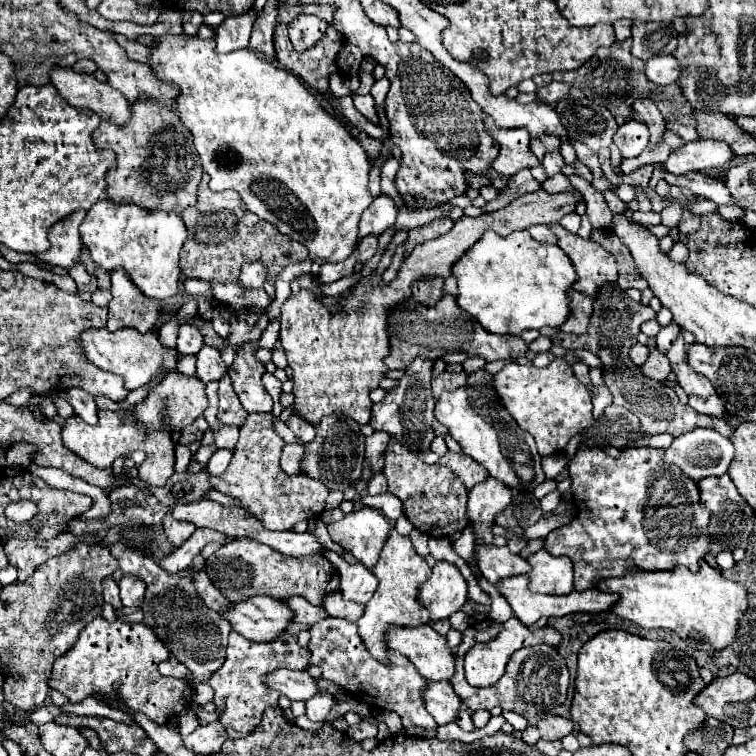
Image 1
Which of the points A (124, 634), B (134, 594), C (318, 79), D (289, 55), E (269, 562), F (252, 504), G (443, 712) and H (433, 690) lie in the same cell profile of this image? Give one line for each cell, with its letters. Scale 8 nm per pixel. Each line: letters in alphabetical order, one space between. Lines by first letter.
A
B
C D
E
F
G H

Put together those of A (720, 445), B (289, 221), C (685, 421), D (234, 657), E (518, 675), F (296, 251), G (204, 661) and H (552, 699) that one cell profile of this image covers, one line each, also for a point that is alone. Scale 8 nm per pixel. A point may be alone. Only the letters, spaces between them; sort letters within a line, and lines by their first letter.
A
B
C
D
E H
F
G

